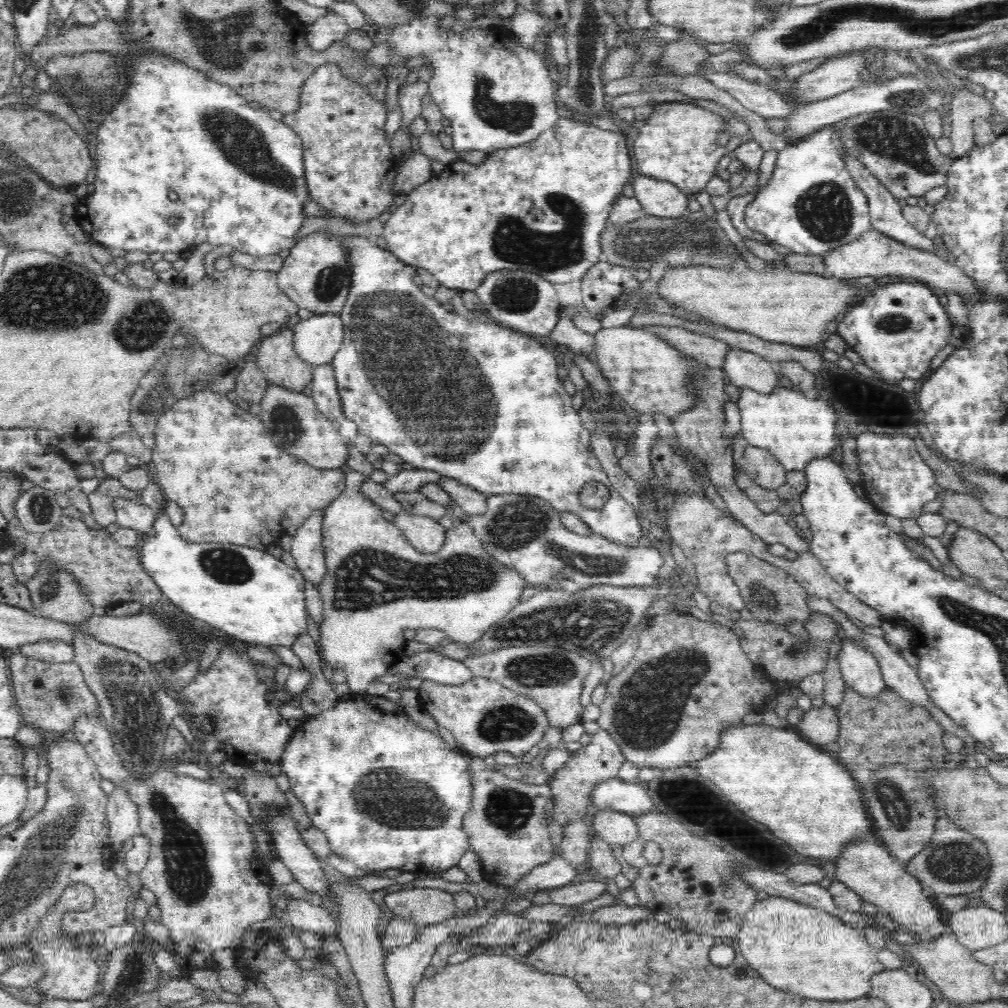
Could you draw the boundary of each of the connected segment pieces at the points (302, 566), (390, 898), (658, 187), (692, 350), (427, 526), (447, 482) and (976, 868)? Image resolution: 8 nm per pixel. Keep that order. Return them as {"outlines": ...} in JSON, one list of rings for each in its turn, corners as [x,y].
{"outlines":[[[[325,510],[313,514],[298,527],[292,540],[291,556],[306,582],[320,586],[325,576],[325,555],[322,547],[322,521]]],[[[413,887],[387,893],[383,903],[396,917],[417,925],[441,923],[458,914],[454,895],[435,888]]],[[[639,175],[633,179],[632,188],[645,214],[676,219],[682,218],[688,212],[687,194],[668,181],[648,179]]],[[[640,325],[652,334],[663,338],[672,348],[683,356],[690,356],[702,365],[723,368],[726,353],[731,349],[729,344],[706,335],[692,333],[680,327]]],[[[404,512],[396,513],[393,523],[415,550],[435,555],[443,548],[447,529],[426,516],[414,516]]],[[[444,477],[439,484],[451,497],[454,504],[459,505],[468,516],[478,516],[486,512],[488,495],[478,492],[475,488],[457,482],[456,479]]],[[[940,816],[930,842],[906,864],[906,871],[915,876],[920,885],[932,888],[935,896],[954,896],[977,892],[986,882],[991,858],[986,845],[969,832],[956,826],[949,816]]]]}

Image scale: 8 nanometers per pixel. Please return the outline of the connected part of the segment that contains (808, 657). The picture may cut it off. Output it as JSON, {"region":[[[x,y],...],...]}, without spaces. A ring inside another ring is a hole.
{"region":[[[812,612],[810,622],[804,622],[805,631],[807,632],[807,641],[796,635],[792,635],[786,628],[764,624],[760,620],[739,618],[731,626],[736,633],[738,640],[741,642],[742,649],[753,664],[761,667],[768,672],[778,682],[788,683],[798,682],[803,677],[814,672],[823,672],[826,670],[826,664],[829,662],[830,648],[832,640],[838,634],[838,626],[828,615],[818,612]]]}

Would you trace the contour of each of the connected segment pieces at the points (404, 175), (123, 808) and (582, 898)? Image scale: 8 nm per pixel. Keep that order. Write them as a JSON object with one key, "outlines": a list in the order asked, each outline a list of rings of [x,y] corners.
{"outlines":[[[[421,151],[412,152],[399,169],[392,191],[408,194],[417,186],[429,182],[434,176],[432,173],[433,161]]],[[[117,786],[107,796],[107,819],[109,820],[109,850],[118,851],[121,855],[122,843],[140,833],[140,819],[137,818],[137,807],[130,803],[130,799]]],[[[594,880],[542,891],[531,896],[530,900],[532,905],[559,904],[575,907],[577,904],[594,900],[604,893],[606,893],[605,880]]]]}

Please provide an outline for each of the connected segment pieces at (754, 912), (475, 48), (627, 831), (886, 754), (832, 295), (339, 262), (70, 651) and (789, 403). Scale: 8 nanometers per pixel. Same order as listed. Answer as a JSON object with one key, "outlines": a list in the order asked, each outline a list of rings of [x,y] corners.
{"outlines":[[[[776,896],[762,897],[744,916],[740,930],[733,937],[740,954],[769,987],[812,1000],[844,1002],[867,996],[872,976],[885,970],[878,961],[877,951],[862,931],[842,922],[834,915],[804,906],[794,900]]],[[[428,15],[427,18],[416,18],[408,24],[402,24],[402,27],[395,29],[390,32],[390,48],[392,49],[392,54],[394,54],[394,59],[399,58],[400,60],[409,61],[415,56],[421,56],[426,59],[426,65],[432,68],[432,79],[429,81],[428,93],[431,94],[432,99],[435,104],[440,108],[443,116],[446,116],[451,122],[451,127],[453,128],[453,150],[456,152],[467,151],[467,150],[483,150],[486,153],[491,153],[492,151],[499,151],[505,147],[517,147],[526,143],[531,143],[532,140],[539,138],[543,132],[546,132],[548,128],[556,126],[556,122],[560,120],[560,113],[558,110],[558,101],[554,96],[554,86],[552,86],[553,79],[550,77],[547,67],[542,62],[542,56],[537,54],[536,51],[529,50],[528,48],[523,48],[517,42],[517,38],[513,36],[495,36],[496,34],[492,30],[488,30],[482,22],[472,23],[472,27],[468,30],[462,30],[462,32],[453,32],[452,30],[440,30],[438,28],[438,21],[440,18],[436,18],[436,15]]],[[[610,809],[598,811],[593,818],[593,827],[607,843],[623,846],[640,839],[636,820],[628,813]]],[[[847,686],[837,715],[837,742],[841,749],[835,756],[849,771],[876,768],[876,764],[888,761],[899,761],[917,771],[928,767],[936,769],[945,764],[947,752],[942,743],[942,725],[924,707],[902,698],[890,687],[886,686],[875,698],[864,698]]],[[[708,265],[676,266],[674,270],[666,271],[668,274],[658,284],[658,292],[660,296],[664,296],[664,300],[676,304],[678,308],[696,312],[716,325],[730,326],[730,329],[748,332],[770,342],[803,348],[823,342],[822,338],[832,330],[834,320],[844,312],[852,292],[859,291],[858,288],[849,286],[844,279],[788,272],[782,265],[773,271],[754,271],[745,267],[728,270]]],[[[314,232],[305,236],[283,260],[283,267],[277,270],[279,289],[295,302],[299,309],[315,314],[339,314],[348,298],[350,272],[348,258],[343,246],[329,240],[324,234]]],[[[63,640],[30,642],[23,644],[19,649],[20,654],[51,664],[70,663],[75,656],[73,644],[66,644]]],[[[742,387],[739,391],[741,430],[749,445],[770,451],[786,471],[803,471],[816,458],[833,458],[836,412],[830,404],[794,388],[776,387],[766,394]]]]}

